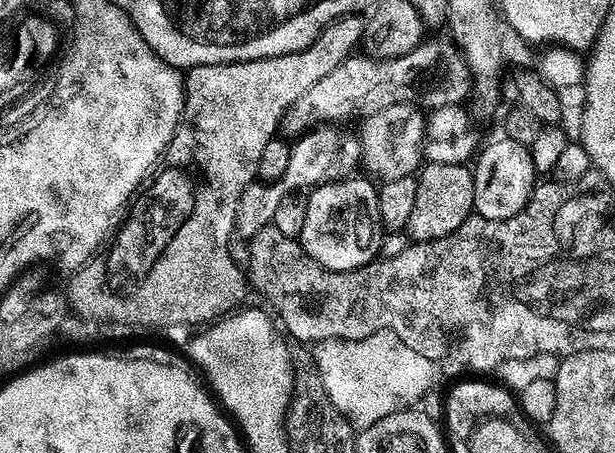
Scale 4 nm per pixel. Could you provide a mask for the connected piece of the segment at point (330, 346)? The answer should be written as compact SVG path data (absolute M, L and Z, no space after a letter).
M389 331L355 341L339 337L320 341L313 346L312 356L318 364L328 399L332 399L336 411L344 414L358 431L372 427L372 423L384 419L384 415L418 403L434 385L435 362L420 355L420 351L412 351L408 343Z

